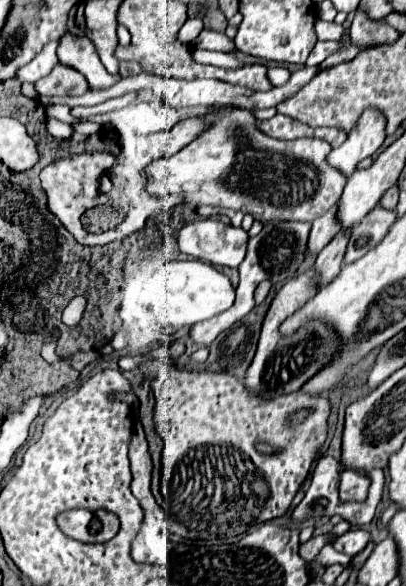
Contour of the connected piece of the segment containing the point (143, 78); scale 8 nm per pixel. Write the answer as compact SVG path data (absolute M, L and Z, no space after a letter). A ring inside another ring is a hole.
M302 65L298 67L290 81L282 87L276 87L272 91L252 91L248 87L240 87L240 85L232 85L232 83L224 83L224 81L216 81L216 79L194 79L194 81L182 81L182 79L166 79L166 77L156 77L156 75L150 75L148 73L141 73L137 76L129 76L122 78L120 83L116 83L114 87L110 89L104 89L104 91L86 91L82 97L60 97L60 99L52 99L52 97L38 97L42 103L64 103L68 107L76 107L76 105L96 105L96 103L102 103L110 97L118 97L118 95L124 95L124 93L132 93L132 91L141 90L142 87L148 87L148 89L154 89L154 95L160 97L162 101L166 101L170 107L174 109L182 109L182 107L194 107L194 105L214 105L214 103L230 103L230 105L236 105L236 107L246 107L246 109L268 109L268 107L276 107L278 103L286 101L288 97L296 95L306 83L312 81L312 77L318 73L316 67L308 67L308 65Z

